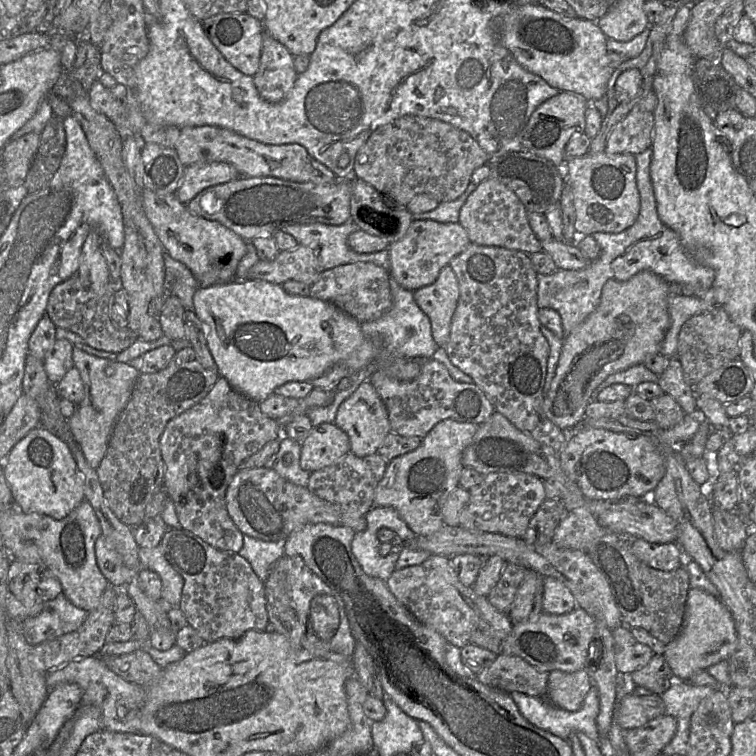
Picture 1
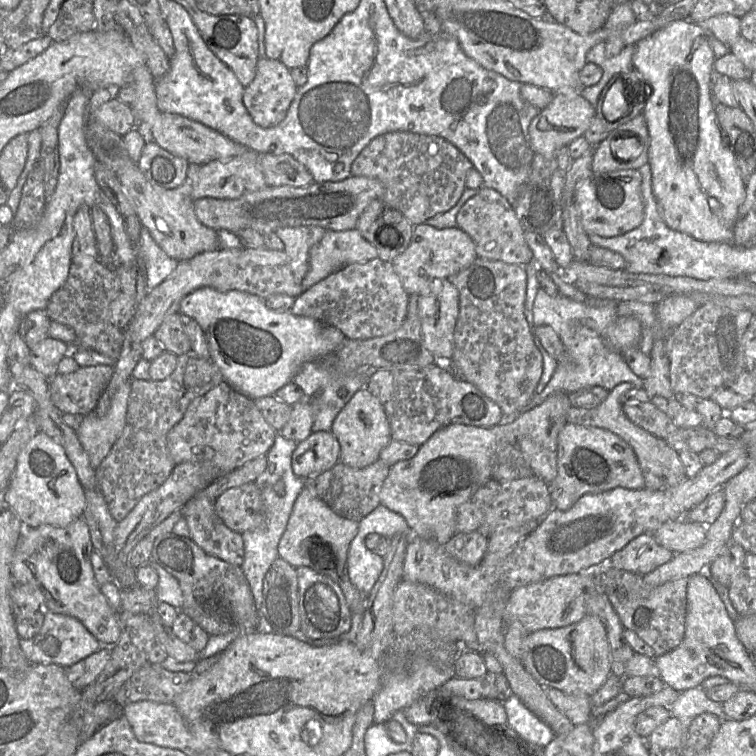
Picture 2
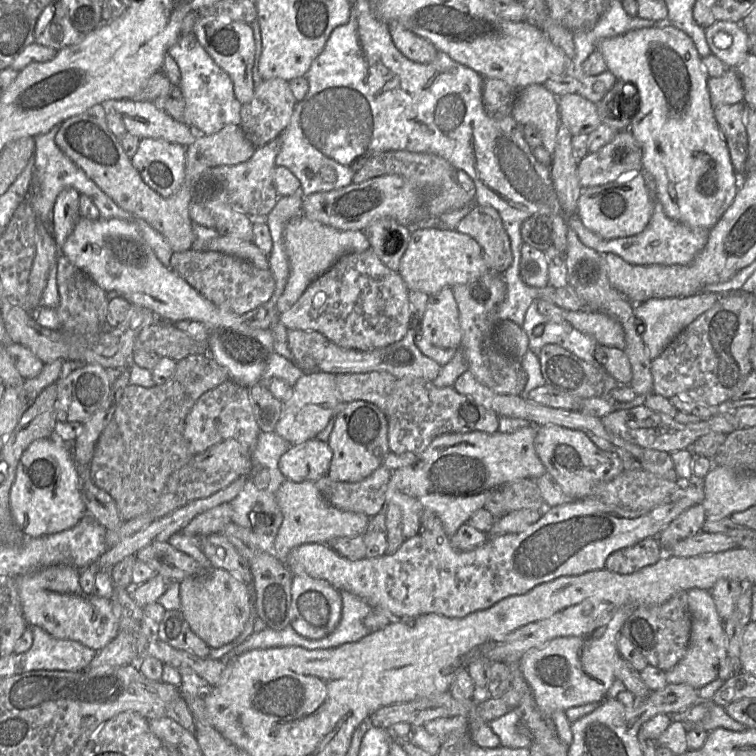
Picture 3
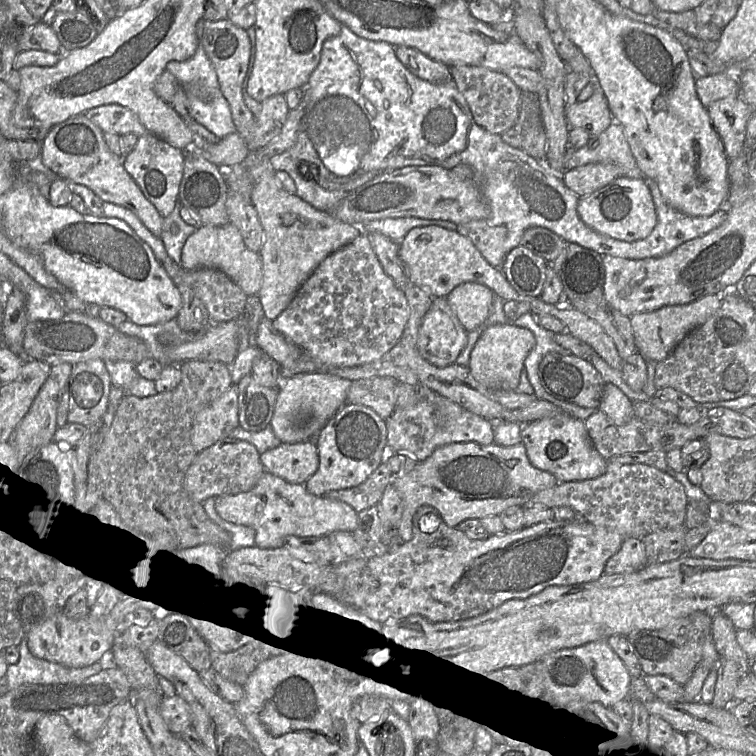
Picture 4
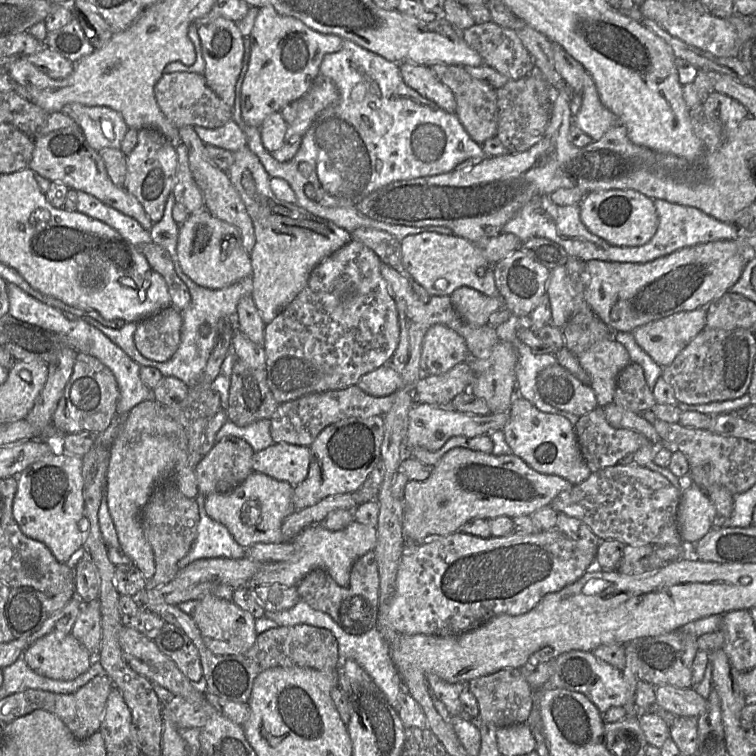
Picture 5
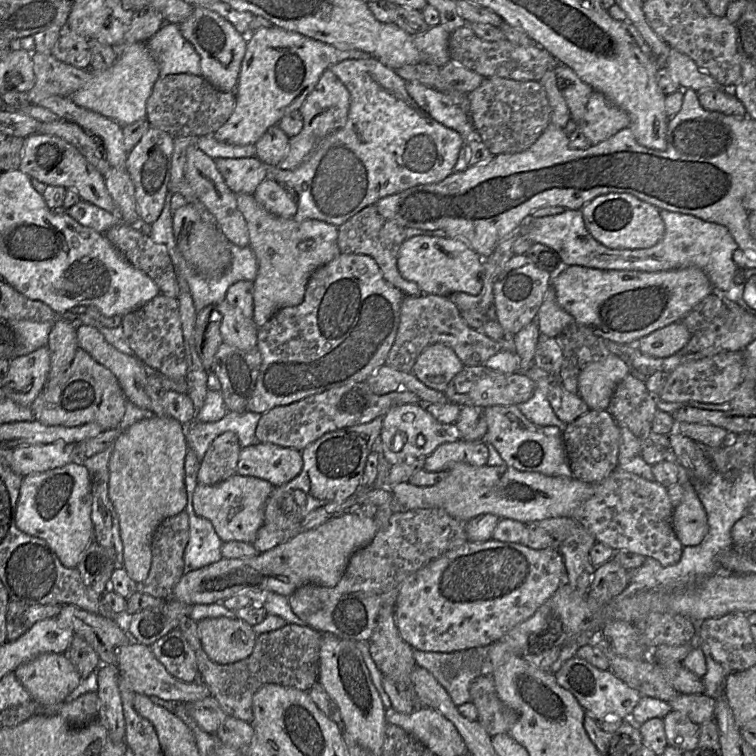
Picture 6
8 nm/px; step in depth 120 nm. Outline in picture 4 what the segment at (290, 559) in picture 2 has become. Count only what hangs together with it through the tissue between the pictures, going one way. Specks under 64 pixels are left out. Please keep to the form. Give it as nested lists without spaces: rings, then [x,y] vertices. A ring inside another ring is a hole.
[[[268,471],[251,490],[216,498],[215,509],[223,520],[252,528],[255,531],[255,546],[262,549],[280,548],[290,538],[319,537],[340,531],[353,533],[359,524],[359,513],[347,503],[333,500],[327,495],[315,496],[307,491],[305,485],[290,483]]]

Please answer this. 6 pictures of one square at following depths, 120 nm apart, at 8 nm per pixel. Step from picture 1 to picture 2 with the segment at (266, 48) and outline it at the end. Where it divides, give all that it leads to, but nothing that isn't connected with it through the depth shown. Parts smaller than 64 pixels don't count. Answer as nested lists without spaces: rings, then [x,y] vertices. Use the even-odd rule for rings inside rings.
[[[263,57],[258,61],[254,79],[245,88],[243,104],[258,126],[274,127],[284,120],[296,91],[297,87],[291,77],[290,69],[278,60]]]

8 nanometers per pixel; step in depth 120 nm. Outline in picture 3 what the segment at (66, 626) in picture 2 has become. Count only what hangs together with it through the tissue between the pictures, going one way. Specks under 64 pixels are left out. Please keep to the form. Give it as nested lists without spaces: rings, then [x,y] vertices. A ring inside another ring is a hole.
[[[32,627],[33,644],[24,653],[3,656],[2,678],[22,674],[35,670],[60,670],[69,672],[84,671],[96,657],[98,651],[91,649],[77,641],[57,639],[40,627]]]

